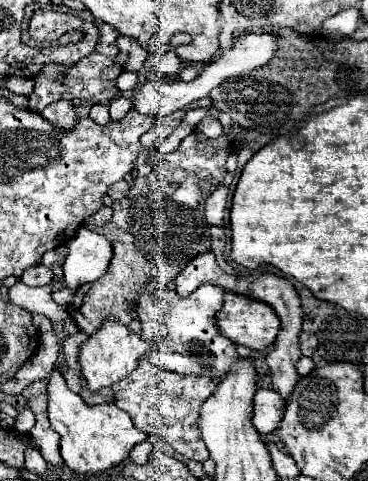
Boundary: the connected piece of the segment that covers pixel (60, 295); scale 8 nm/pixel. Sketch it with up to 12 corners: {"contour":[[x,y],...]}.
{"contour":[[69,287],[55,291],[55,303],[67,307],[73,301],[75,291]]}

